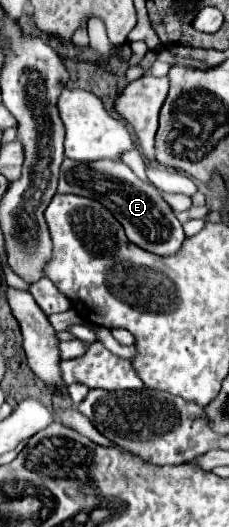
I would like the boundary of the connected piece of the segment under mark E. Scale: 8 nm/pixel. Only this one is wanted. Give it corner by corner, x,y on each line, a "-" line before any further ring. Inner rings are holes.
65,158
61,166
61,178
59,178
59,194
79,194
93,200
99,200
103,206
111,210
111,214
123,224
127,238
157,256
171,256
177,252
185,240
181,222
187,222
191,218
203,218
209,210
205,206
191,206
185,212
179,212
177,218
169,204
161,198
161,194
147,182
139,180
129,166
123,162
113,160
97,160
97,162
75,162

